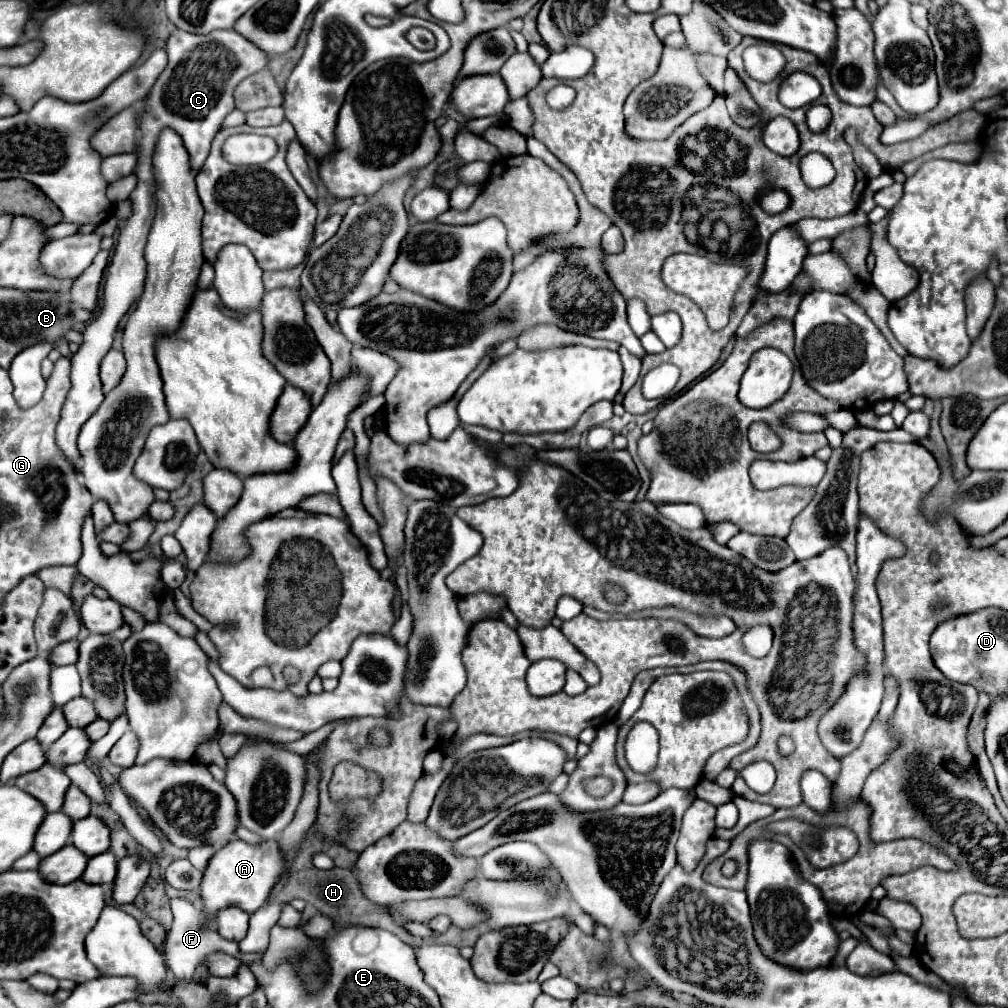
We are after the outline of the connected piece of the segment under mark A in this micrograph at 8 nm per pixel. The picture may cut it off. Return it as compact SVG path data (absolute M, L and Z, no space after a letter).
M234 839L210 859L208 869L204 871L200 887L204 911L208 915L216 915L216 911L224 907L240 907L252 914L268 903L274 885L282 879L284 873L284 851L280 851L280 845L276 841L260 841L256 845L250 845L246 841Z

